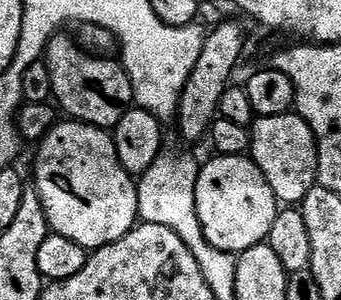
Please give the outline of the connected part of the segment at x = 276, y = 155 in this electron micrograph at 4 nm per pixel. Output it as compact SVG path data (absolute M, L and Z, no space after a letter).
M291 111L278 115L261 116L251 125L251 149L250 159L255 164L265 185L273 197L284 202L296 202L303 197L309 188L313 187L316 170L316 135L310 130L310 126L302 117Z

